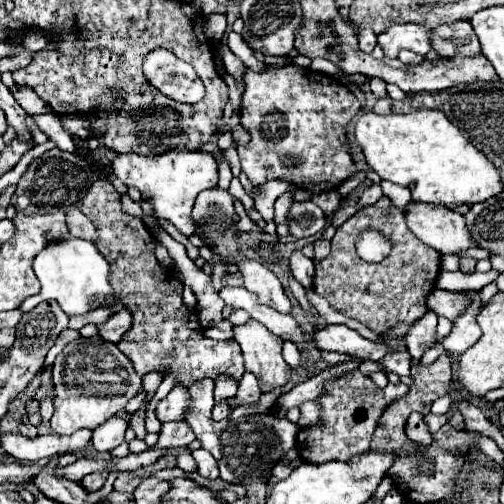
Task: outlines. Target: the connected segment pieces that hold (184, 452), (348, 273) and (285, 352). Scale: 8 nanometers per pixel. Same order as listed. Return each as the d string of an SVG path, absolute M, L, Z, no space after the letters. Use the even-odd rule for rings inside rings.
M179 448L179 452L177 452L177 466L185 472L197 471L197 464L195 464L195 460L193 460L193 456L191 456L191 452L187 448Z
M367 208L353 214L335 230L335 236L331 238L331 254L315 264L313 290L337 312L363 322L377 334L383 334L389 330L389 326L395 326L401 320L415 322L425 314L427 296L431 294L439 272L441 252L415 238L405 224L403 210ZM363 230L377 230L385 238L391 238L391 254L383 262L369 264L357 256L355 240L363 234Z
M289 340L283 341L282 355L284 360L292 369L296 369L300 366L301 356L299 350L293 342Z

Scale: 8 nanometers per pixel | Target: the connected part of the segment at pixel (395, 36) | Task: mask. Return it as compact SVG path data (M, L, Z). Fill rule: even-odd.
M395 24L377 36L379 46L387 58L397 58L399 50L407 48L417 54L427 54L431 50L433 28L423 24Z

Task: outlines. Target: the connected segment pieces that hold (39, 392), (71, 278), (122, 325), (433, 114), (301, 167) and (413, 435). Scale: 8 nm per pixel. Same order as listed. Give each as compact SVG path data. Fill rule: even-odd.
M43 368L41 386L35 390L35 400L41 402L43 398L55 400L55 384L53 384L53 378L51 378L51 368Z
M65 236L61 242L53 242L49 248L41 250L35 256L33 270L41 282L39 296L43 300L55 300L61 310L73 318L73 316L85 316L93 312L95 308L101 308L101 304L115 304L119 298L113 294L113 286L109 282L111 266L105 260L105 256L95 250L95 246L87 240Z
M121 310L117 314L113 314L105 324L99 326L99 336L103 340L109 340L109 342L119 342L123 338L123 334L131 328L133 324L133 316L129 310Z
M365 110L355 124L353 138L373 172L383 180L411 190L413 200L443 206L477 204L503 190L499 172L453 126L441 110L415 110L411 114L379 116Z
M285 64L285 66L267 66L261 72L245 68L243 84L245 92L241 98L241 126L249 132L251 140L247 146L237 146L237 152L241 158L241 170L243 174L247 174L251 184L259 186L269 180L285 180L311 194L319 194L329 190L329 182L331 190L337 190L347 178L351 178L357 172L349 156L349 142L345 134L347 134L347 124L359 112L361 104L355 98L355 94L349 88L345 88L337 78L317 74L313 70L309 70L307 74L297 64ZM285 158L293 160L295 164L291 166L283 164Z
M413 412L407 420L407 436L413 440L413 442L421 442L423 446L429 446L431 444L431 434L423 422L423 416Z

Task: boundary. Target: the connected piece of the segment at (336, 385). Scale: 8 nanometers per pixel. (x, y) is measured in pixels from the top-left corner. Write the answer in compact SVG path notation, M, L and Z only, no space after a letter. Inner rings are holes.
M359 370L347 372L345 376L337 378L325 388L323 396L319 398L323 414L321 424L301 428L297 434L297 450L301 454L301 460L311 464L325 464L333 460L351 462L355 454L367 454L381 414L391 402L403 398L407 392L409 386L405 386L403 382L387 384L380 389L370 377L363 376Z

